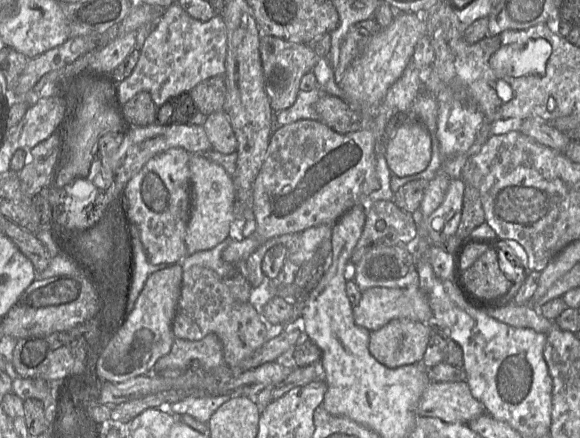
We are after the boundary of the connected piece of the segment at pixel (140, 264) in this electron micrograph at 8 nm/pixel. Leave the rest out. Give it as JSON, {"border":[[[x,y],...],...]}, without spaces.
{"border":[[[130,226],[130,243],[132,248],[132,272],[126,297],[126,312],[132,310],[147,278],[152,273],[171,266],[168,264],[153,265],[149,262],[138,232],[133,226]]]}

